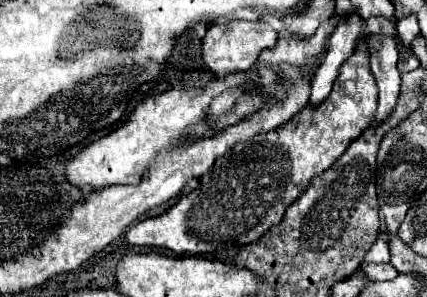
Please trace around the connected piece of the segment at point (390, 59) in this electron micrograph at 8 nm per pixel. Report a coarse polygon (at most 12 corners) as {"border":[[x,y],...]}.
{"border":[[369,37],[371,71],[379,87],[377,127],[401,91],[395,37]]}

